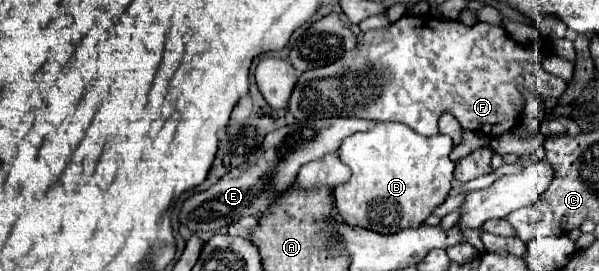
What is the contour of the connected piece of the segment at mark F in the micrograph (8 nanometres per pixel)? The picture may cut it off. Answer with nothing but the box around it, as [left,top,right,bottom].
[288,16,566,138]

